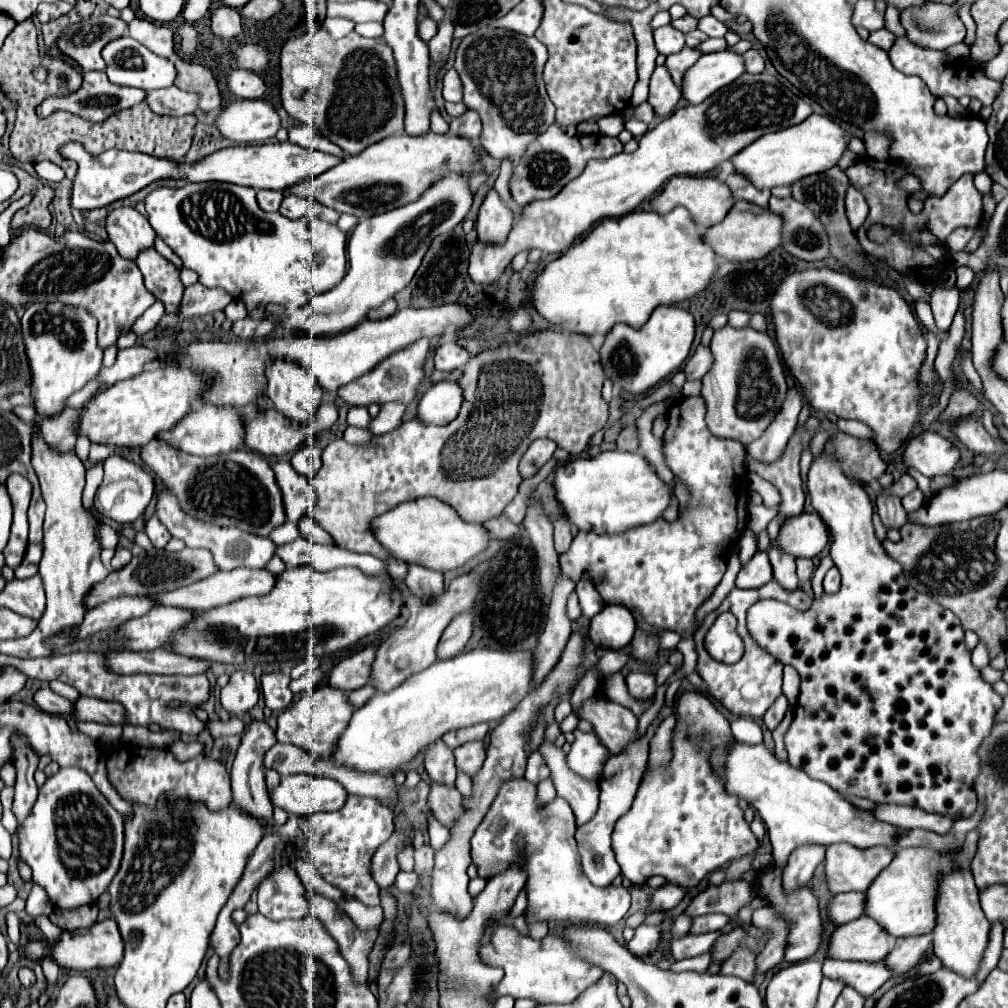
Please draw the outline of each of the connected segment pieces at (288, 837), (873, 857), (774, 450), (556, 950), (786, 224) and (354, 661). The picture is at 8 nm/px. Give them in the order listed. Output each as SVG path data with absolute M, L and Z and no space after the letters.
M350 795L346 805L334 813L290 815L282 827L276 827L276 831L272 829L268 835L264 835L264 839L252 853L248 867L244 871L244 877L238 881L228 903L222 907L218 915L216 927L210 935L210 945L216 949L220 957L230 955L230 951L240 941L238 926L234 924L231 917L232 911L242 909L250 901L252 891L260 885L264 877L268 877L280 865L280 859L288 863L294 863L296 859L306 859L318 869L318 873L330 885L336 885L346 895L356 897L366 905L378 905L380 903L378 885L372 877L370 867L372 867L372 857L376 849L390 837L392 831L394 831L394 813L382 807L380 801L372 797Z
M836 843L826 847L826 883L832 895L862 891L876 879L876 875L892 861L892 853L886 847L858 849L848 843Z
M796 387L788 389L788 395L784 399L784 405L780 407L780 413L776 413L772 425L768 425L768 429L764 431L764 435L756 441L752 441L750 445L746 445L746 453L762 463L772 463L776 461L788 439L794 433L794 427L798 425L798 413L802 407L802 397L798 393Z
M490 921L486 925L480 945L480 959L484 965L504 969L502 981L488 995L490 999L510 995L514 999L532 999L536 1003L572 1003L584 989L602 977L602 969L574 957L560 937L546 935L542 941L534 941L502 921Z
M770 197L772 213L782 217L782 249L802 261L822 261L828 253L828 235L814 213L792 197Z
M368 645L362 651L340 661L330 673L330 685L342 691L354 691L364 687L372 677L372 661L378 645Z

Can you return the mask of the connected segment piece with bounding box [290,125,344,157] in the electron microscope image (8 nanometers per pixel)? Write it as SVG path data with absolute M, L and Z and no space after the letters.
M300 125L300 127L290 129L290 141L296 143L296 145L302 145L302 147L308 147L308 149L330 153L334 157L344 157L344 151L338 145L334 145L328 139L316 135L316 131L308 125Z

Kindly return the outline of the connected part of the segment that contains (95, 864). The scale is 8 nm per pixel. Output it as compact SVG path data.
M62 767L40 787L30 815L16 829L16 837L20 861L24 861L32 869L32 881L46 889L50 901L56 907L74 909L80 905L94 905L116 875L124 845L124 819L96 789L88 773L78 767Z

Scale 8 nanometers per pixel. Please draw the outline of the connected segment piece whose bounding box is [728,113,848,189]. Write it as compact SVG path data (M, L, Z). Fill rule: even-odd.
M813 113L796 127L788 127L776 133L768 133L760 139L756 139L752 145L744 147L736 157L730 157L732 169L736 173L744 173L756 185L758 189L774 189L782 185L792 185L812 173L828 171L836 165L840 155L846 151L848 137L842 131L842 127L829 115Z

